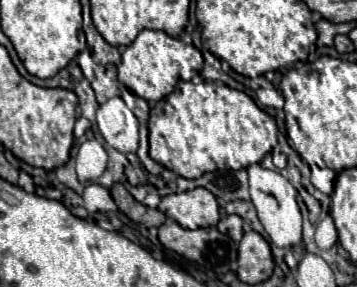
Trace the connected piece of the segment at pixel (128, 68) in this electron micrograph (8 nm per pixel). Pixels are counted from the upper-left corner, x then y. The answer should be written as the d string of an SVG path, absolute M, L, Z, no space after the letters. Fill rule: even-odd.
M140 31L136 41L130 43L121 55L117 66L117 78L132 93L146 101L160 101L174 91L178 81L191 81L200 74L203 66L201 52L192 44L184 43L178 37L170 37L164 31Z

